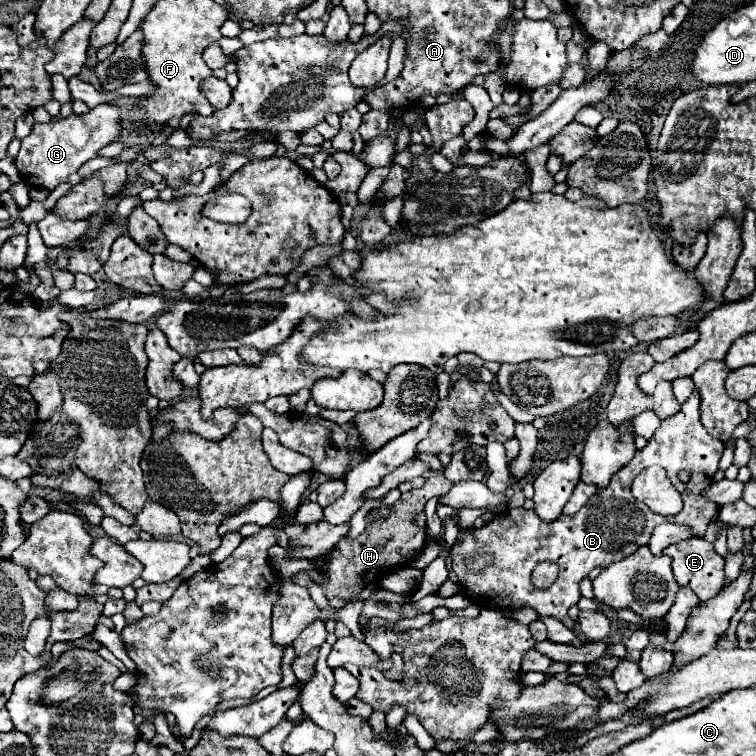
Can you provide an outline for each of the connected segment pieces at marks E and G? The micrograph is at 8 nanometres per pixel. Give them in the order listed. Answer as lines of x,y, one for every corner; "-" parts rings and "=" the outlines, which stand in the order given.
686,538
676,544
664,548
666,556
672,558
672,572
680,586
690,588
700,600
708,600
708,596
716,596
716,592
724,586
724,558
714,552
714,548
702,538
=
100,104
82,116
72,114
66,120
36,124
32,132
22,140
22,148
16,156
16,168
26,184
34,188
54,190
60,182
66,182
70,174
78,172
78,168
84,162
94,158
100,148
114,142
118,134
120,134
120,108
110,104

